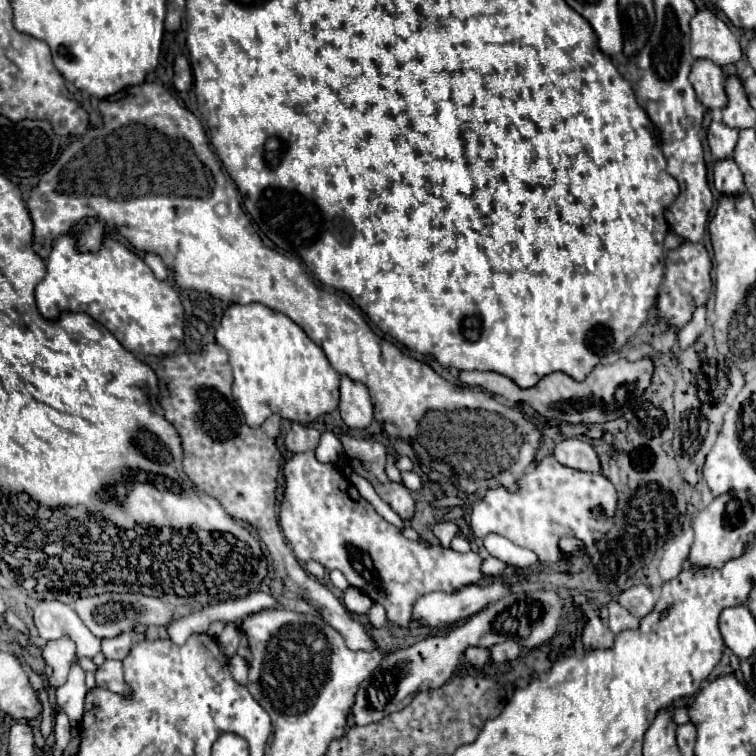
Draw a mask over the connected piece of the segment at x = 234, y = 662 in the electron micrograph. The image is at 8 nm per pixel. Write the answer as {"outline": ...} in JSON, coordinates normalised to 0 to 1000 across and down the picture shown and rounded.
{"outline":[[[315,865],[307,868],[304,873],[304,892],[315,905],[325,905],[328,902],[328,876],[323,870],[317,870]]]}

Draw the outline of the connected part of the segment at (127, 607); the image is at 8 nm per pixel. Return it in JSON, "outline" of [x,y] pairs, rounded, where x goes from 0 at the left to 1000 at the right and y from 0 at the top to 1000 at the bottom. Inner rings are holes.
{"outline":[[[140,783],[140,786],[116,788],[116,791],[103,791],[98,796],[98,810],[127,844],[151,844],[164,836],[175,836],[175,828],[183,823],[190,828],[217,828],[220,831],[230,820],[230,810],[225,807],[225,802],[220,802],[212,791],[190,788],[190,786]]]}

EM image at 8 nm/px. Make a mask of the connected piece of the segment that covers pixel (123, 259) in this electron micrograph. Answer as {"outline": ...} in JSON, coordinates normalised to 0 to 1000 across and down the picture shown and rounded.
{"outline":[[[77,312],[61,344],[61,365],[48,378],[48,405],[58,421],[74,421],[85,410],[116,413],[177,468],[220,471],[228,468],[243,447],[243,410],[228,376],[222,370],[209,370],[188,339],[153,315],[140,315],[130,333],[103,333],[101,328],[93,328],[93,312]]]}

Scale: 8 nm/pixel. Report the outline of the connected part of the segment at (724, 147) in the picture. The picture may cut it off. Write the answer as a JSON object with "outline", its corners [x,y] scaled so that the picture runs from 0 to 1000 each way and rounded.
{"outline":[[[942,159],[939,169],[937,169],[937,190],[942,198],[942,206],[958,209],[958,206],[968,206],[968,198],[974,193],[976,185],[976,172],[968,167],[960,167],[958,161]]]}

